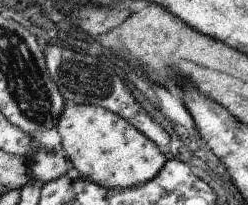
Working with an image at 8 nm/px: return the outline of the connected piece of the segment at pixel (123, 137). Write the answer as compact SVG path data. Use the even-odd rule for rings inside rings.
M67 102L56 127L61 136L62 153L72 170L83 180L110 189L135 187L149 182L167 160L164 150L150 138L122 116L102 106Z

